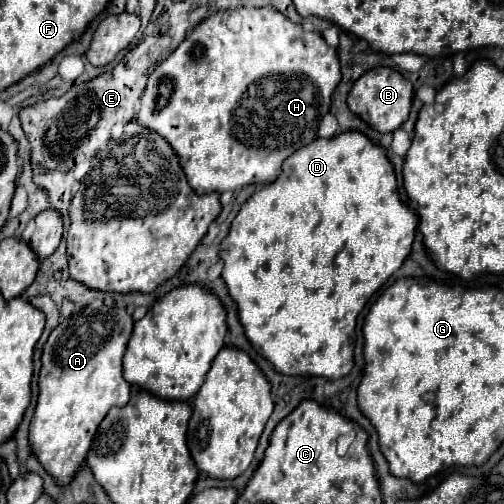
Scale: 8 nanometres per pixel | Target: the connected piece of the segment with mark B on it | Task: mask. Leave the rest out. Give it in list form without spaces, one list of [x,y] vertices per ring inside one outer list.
[[[376,67],[364,73],[354,83],[352,91],[348,93],[348,109],[354,115],[358,115],[362,121],[366,121],[372,129],[380,133],[392,133],[408,119],[412,97],[414,97],[414,89],[410,81],[406,81],[398,71],[390,67]]]

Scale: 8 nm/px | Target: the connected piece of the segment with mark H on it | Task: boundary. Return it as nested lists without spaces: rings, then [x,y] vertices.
[[[240,7],[236,11],[216,11],[198,27],[186,35],[186,39],[164,59],[152,73],[146,85],[146,91],[140,99],[140,111],[138,111],[138,123],[142,127],[154,129],[160,137],[168,141],[168,145],[176,151],[180,165],[184,167],[184,173],[188,177],[190,187],[198,195],[206,193],[224,193],[224,191],[236,191],[240,187],[252,185],[252,183],[272,183],[280,175],[282,163],[300,147],[312,143],[316,139],[318,123],[320,119],[330,111],[330,97],[340,83],[340,63],[334,47],[328,47],[326,41],[322,39],[320,33],[308,33],[302,29],[302,25],[292,23],[288,17],[284,17],[280,11],[274,7],[264,7],[264,9],[252,9],[252,7]]]

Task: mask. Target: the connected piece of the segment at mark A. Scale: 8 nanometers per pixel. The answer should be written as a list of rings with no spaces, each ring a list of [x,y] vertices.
[[[88,305],[60,321],[42,349],[38,405],[28,429],[32,451],[42,467],[64,487],[82,467],[94,433],[112,407],[124,407],[130,385],[122,377],[122,357],[130,339],[132,315],[116,305]]]

